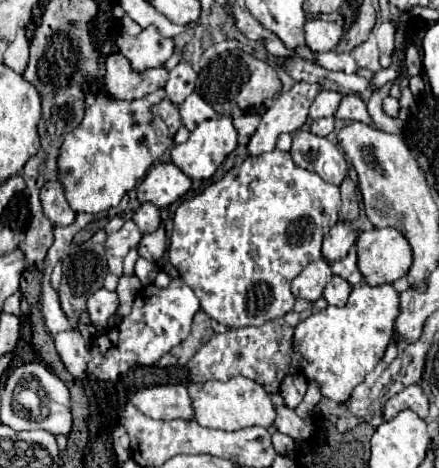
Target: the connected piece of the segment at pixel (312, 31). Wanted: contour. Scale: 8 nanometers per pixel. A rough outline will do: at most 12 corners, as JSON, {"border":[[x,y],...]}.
{"border":[[321,18],[305,22],[305,40],[313,52],[333,50],[343,30]]}

